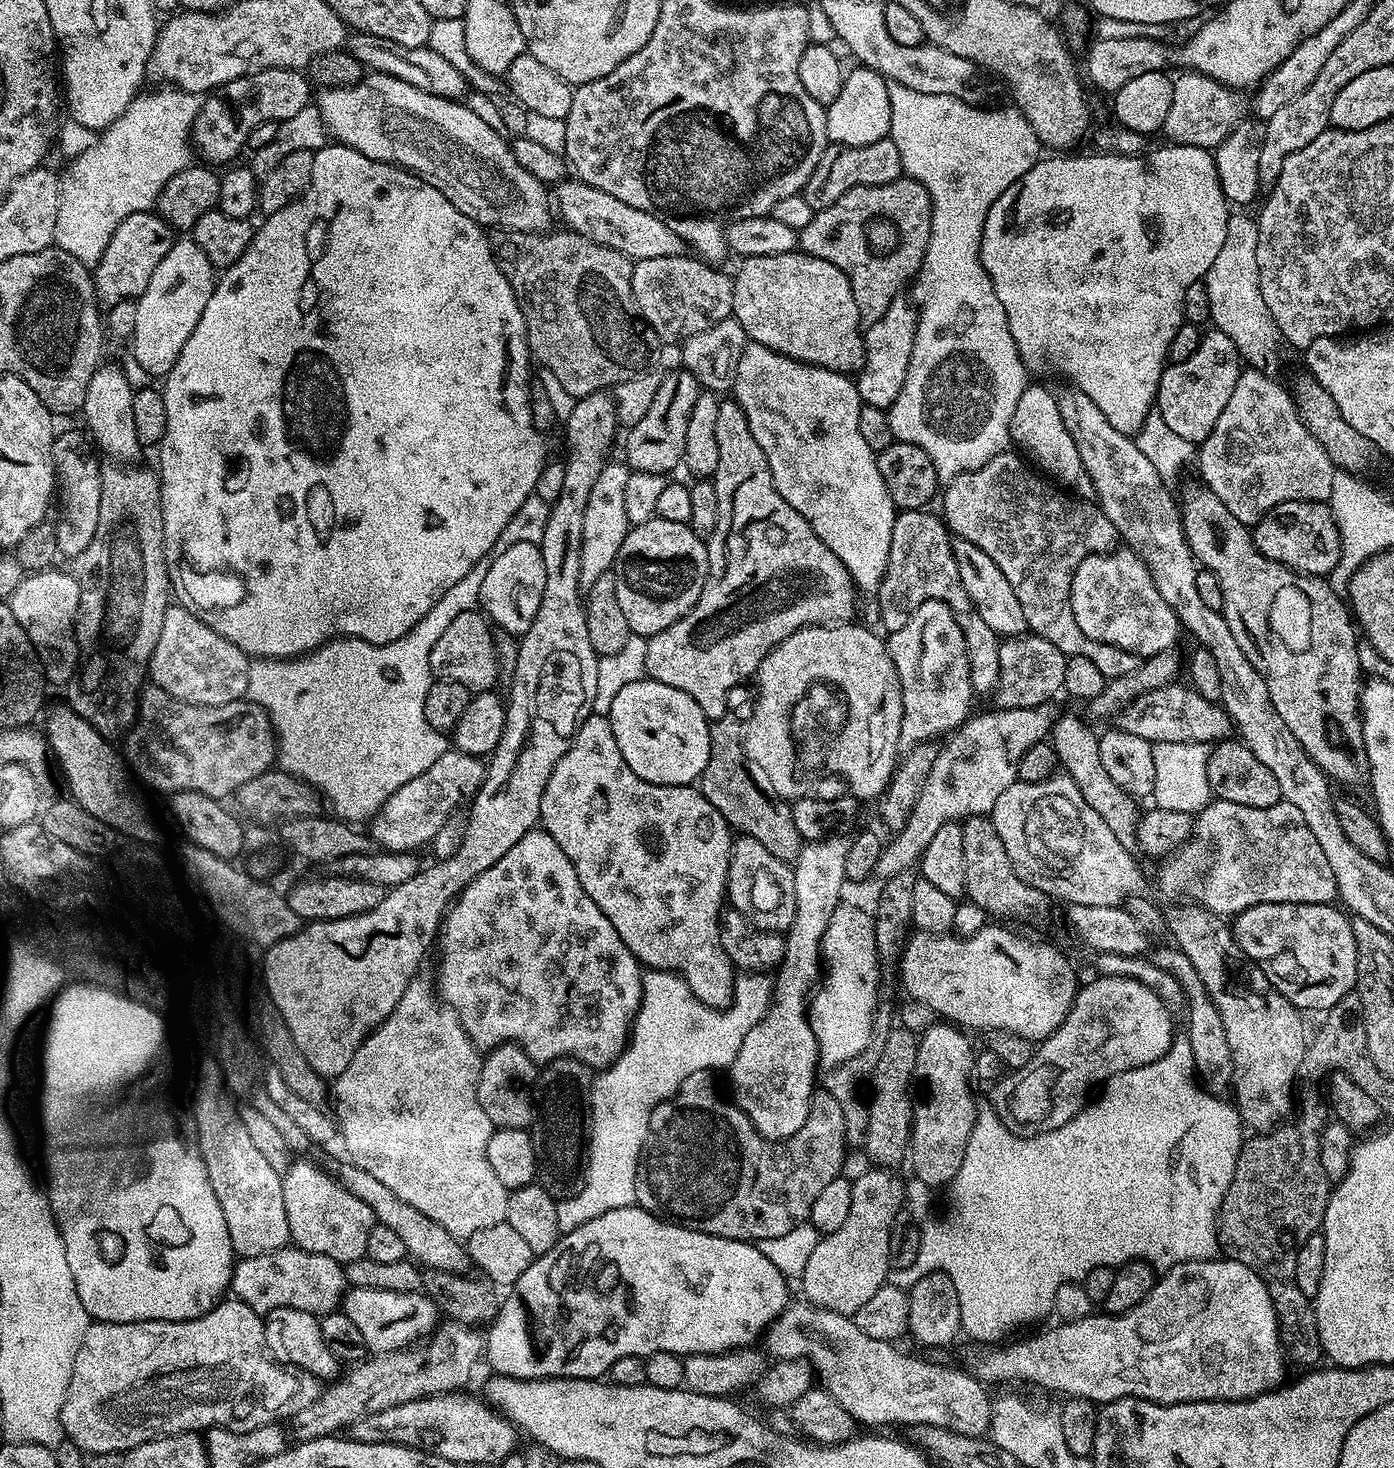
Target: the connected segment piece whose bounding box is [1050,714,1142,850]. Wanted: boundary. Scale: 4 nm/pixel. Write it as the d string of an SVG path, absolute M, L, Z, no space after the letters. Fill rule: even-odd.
M1060 714L1057 715L1052 725L1050 743L1056 752L1059 767L1072 779L1074 786L1078 786L1090 812L1098 814L1107 826L1110 826L1111 833L1118 838L1122 846L1129 850L1135 849L1137 847L1136 827L1142 815L1141 809L1136 809L1137 797L1126 794L1114 782L1114 778L1110 778L1106 766L1102 766L1100 736L1092 733L1093 725L1091 723L1081 720L1076 716Z

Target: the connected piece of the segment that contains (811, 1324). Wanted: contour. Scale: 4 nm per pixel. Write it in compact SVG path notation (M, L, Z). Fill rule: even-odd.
M807 1302L789 1303L784 1313L770 1325L762 1337L768 1347L767 1355L776 1360L807 1360L819 1387L833 1398L861 1425L864 1424L933 1424L948 1428L963 1436L983 1437L992 1426L992 1400L989 1389L972 1375L971 1371L959 1372L944 1364L931 1364L916 1356L907 1356L896 1349L895 1343L870 1338L858 1330L852 1316L843 1316Z

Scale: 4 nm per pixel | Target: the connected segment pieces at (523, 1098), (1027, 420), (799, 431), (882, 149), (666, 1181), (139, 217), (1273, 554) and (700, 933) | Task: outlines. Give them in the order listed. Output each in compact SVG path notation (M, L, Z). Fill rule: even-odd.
M502 1044L483 1057L478 1074L476 1097L493 1129L531 1129L534 1123L534 1085L538 1080L538 1065L516 1044Z
M1032 382L1024 389L1022 398L1018 398L1018 406L1014 406L1014 418L1010 418L1008 435L1011 443L1029 461L1032 459L1031 463L1045 477L1051 478L1079 499L1091 501L1095 497L1094 482L1090 474L1086 474L1086 466L1082 466L1082 454L1078 454L1078 445L1064 425L1059 399L1055 395L1051 396L1042 385Z
M749 342L744 348L742 362L738 362L734 399L742 406L746 418L750 422L750 430L754 434L754 439L758 441L758 446L762 446L762 450L766 454L766 462L770 462L770 474L774 478L774 486L778 490L778 494L782 494L782 498L786 498L786 502L790 502L790 506L794 506L794 510L798 510L798 514L802 514L802 518L806 518L806 522L810 522L814 534L818 534L818 538L822 542L826 542L826 546L838 557L842 566L846 566L850 578L861 593L879 593L880 583L886 574L890 542L894 534L894 522L898 515L898 509L896 503L890 498L890 490L886 490L886 482L882 482L882 474L878 474L877 453L872 452L870 446L866 446L866 441L862 438L862 430L858 430L858 414L862 407L862 401L856 389L855 379L851 375L807 364L801 360L778 354L761 344Z
M890 138L870 142L870 146L858 146L857 148L845 148L843 146L829 146L825 148L818 166L814 166L814 174L804 183L803 196L806 202L810 202L813 210L819 210L826 206L834 206L846 190L857 186L878 186L886 182L894 182L901 179L904 167L902 158L898 154L898 146Z
M708 1072L690 1074L690 1078L686 1078L686 1082L682 1082L682 1086L677 1090L675 1096L671 1100L663 1100L650 1114L648 1133L644 1139L644 1148L640 1152L640 1165L636 1171L636 1204L660 1220L669 1220L672 1224L690 1230L698 1230L702 1234L714 1234L718 1238L759 1242L764 1239L782 1238L789 1235L792 1230L808 1220L814 1201L818 1198L818 1194L822 1194L824 1187L829 1182L834 1182L834 1178L845 1171L844 1151L849 1151L850 1145L846 1138L846 1122L842 1122L842 1109L838 1107L838 1102L834 1102L834 1098L830 1098L828 1092L817 1091L812 1098L812 1109L806 1118L806 1126L802 1126L802 1130L798 1130L798 1134L785 1140L766 1140L758 1134L758 1130L742 1109L727 1099L724 1101L716 1093L716 1088L712 1085L710 1077Z
M155 211L130 214L120 223L118 230L114 230L110 246L106 246L106 254L102 254L94 266L97 297L108 306L139 298L146 286L150 286L150 278L154 270L158 270L158 262L166 258L173 242L173 229Z
M1287 500L1274 506L1254 525L1256 548L1263 556L1285 564L1293 572L1327 577L1340 561L1340 531L1327 503Z
M591 715L586 718L586 722L582 722L582 726L578 730L578 734L574 738L574 742L570 746L570 750L566 750L566 754L562 754L562 758L558 762L558 766L554 766L554 774L550 774L550 782L546 782L546 790L542 794L542 806L540 807L540 824L543 831L551 834L554 842L558 842L558 846L562 846L562 854L566 854L566 858L570 858L570 862L574 866L574 870L578 874L578 882L582 882L582 890L586 890L586 894L590 898L594 898L594 902L598 906L598 910L602 910L602 914L606 914L606 918L610 918L610 922L614 926L614 930L618 930L618 938L622 938L622 942L633 952L640 961L641 965L647 966L652 970L671 970L690 986L690 990L694 995L702 1001L706 1006L711 1008L725 1009L731 1005L732 989L734 987L734 965L732 959L726 954L726 950L720 941L720 921L722 919L722 909L726 904L726 893L728 891L728 871L730 870L730 858L732 857L732 841L734 839L733 829L729 828L726 818L722 818L722 814L718 814L718 810L714 810L714 806L710 806L710 802L700 792L699 787L689 786L687 784L679 784L678 786L666 786L665 784L651 784L642 778L638 778L638 774L634 774L634 770L630 770L630 766L626 766L626 762L622 758L622 750L618 750L618 742L614 742L614 734L612 733L612 724L609 722L607 715Z

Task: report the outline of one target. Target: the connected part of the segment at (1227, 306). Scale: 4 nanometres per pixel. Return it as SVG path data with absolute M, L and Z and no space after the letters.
M1230 232L1222 250L1214 258L1214 265L1203 279L1210 299L1211 323L1213 327L1234 342L1241 359L1253 370L1266 377L1279 379L1282 366L1282 350L1286 342L1262 298L1258 278L1258 258L1253 249L1242 242L1240 235Z

